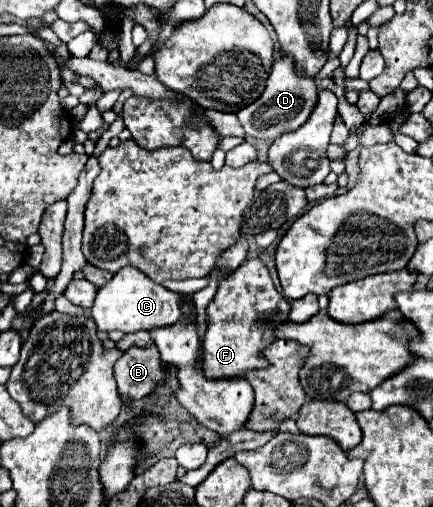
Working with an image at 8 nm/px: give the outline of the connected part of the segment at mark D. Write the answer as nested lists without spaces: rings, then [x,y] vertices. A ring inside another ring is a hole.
[[[279,54],[275,64],[273,64],[273,70],[267,78],[267,86],[265,86],[263,94],[253,104],[249,104],[249,106],[245,106],[237,112],[237,118],[243,124],[245,134],[253,136],[253,138],[263,138],[263,140],[275,140],[281,134],[297,130],[303,122],[307,122],[307,118],[309,118],[309,114],[315,106],[315,100],[317,100],[317,88],[315,86],[317,86],[317,82],[323,80],[325,76],[329,76],[339,66],[341,66],[339,58],[331,58],[315,78],[297,76],[297,72],[293,68],[293,60]]]

